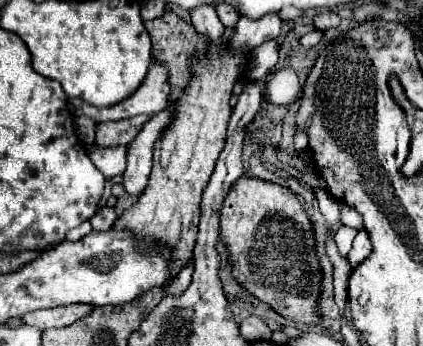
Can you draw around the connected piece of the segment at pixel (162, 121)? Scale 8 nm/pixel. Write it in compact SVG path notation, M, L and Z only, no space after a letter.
M171 110L157 112L151 122L147 122L141 130L141 134L129 144L129 154L127 154L127 170L123 174L123 188L131 196L143 194L149 172L151 172L151 150L159 134L167 128L171 122Z

